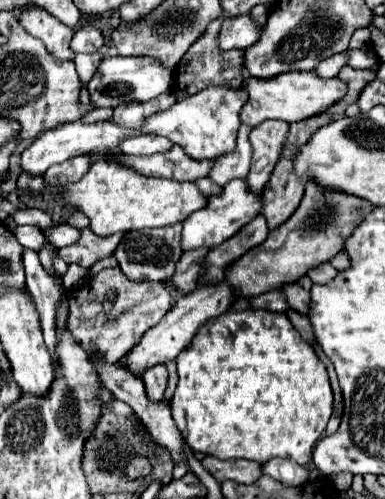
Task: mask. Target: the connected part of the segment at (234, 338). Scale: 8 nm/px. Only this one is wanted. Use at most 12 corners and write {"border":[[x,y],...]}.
{"border":[[286,313],[208,319],[176,357],[184,441],[306,465],[332,415]]}

